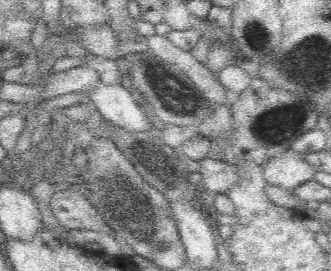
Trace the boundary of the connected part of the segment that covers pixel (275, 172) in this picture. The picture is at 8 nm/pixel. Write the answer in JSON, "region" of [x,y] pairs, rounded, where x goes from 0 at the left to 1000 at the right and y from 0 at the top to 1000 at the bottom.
{"region":[[[864,557],[819,583],[795,613],[795,646],[810,683],[843,686],[882,708],[949,653],[952,627],[909,568]]]}

